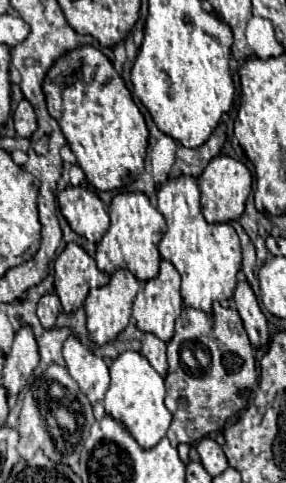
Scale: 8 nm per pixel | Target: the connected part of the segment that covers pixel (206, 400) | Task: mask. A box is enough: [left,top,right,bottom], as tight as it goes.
[166,305,256,447]

